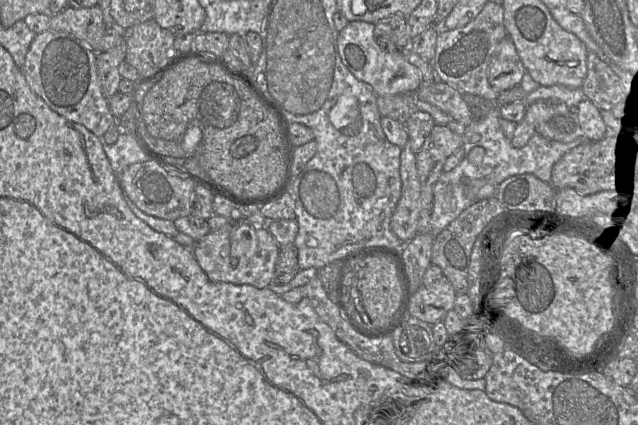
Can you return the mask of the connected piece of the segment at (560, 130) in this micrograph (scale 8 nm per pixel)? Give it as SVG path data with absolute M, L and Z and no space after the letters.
M588 98L576 106L537 101L527 106L523 119L516 125L511 144L515 148L522 148L534 134L562 143L571 142L579 137L599 141L606 136L606 128L601 110Z

